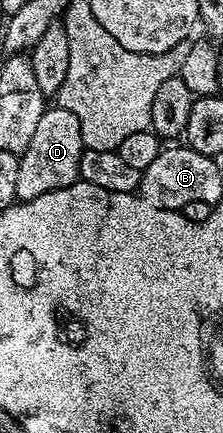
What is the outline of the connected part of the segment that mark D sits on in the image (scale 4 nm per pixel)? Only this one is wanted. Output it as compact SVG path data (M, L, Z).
M51 105L40 116L32 141L19 157L20 173L16 175L18 201L36 200L36 196L44 196L44 192L56 192L79 181L78 169L83 151L80 120L76 120L76 116L72 116L72 112L64 107Z

